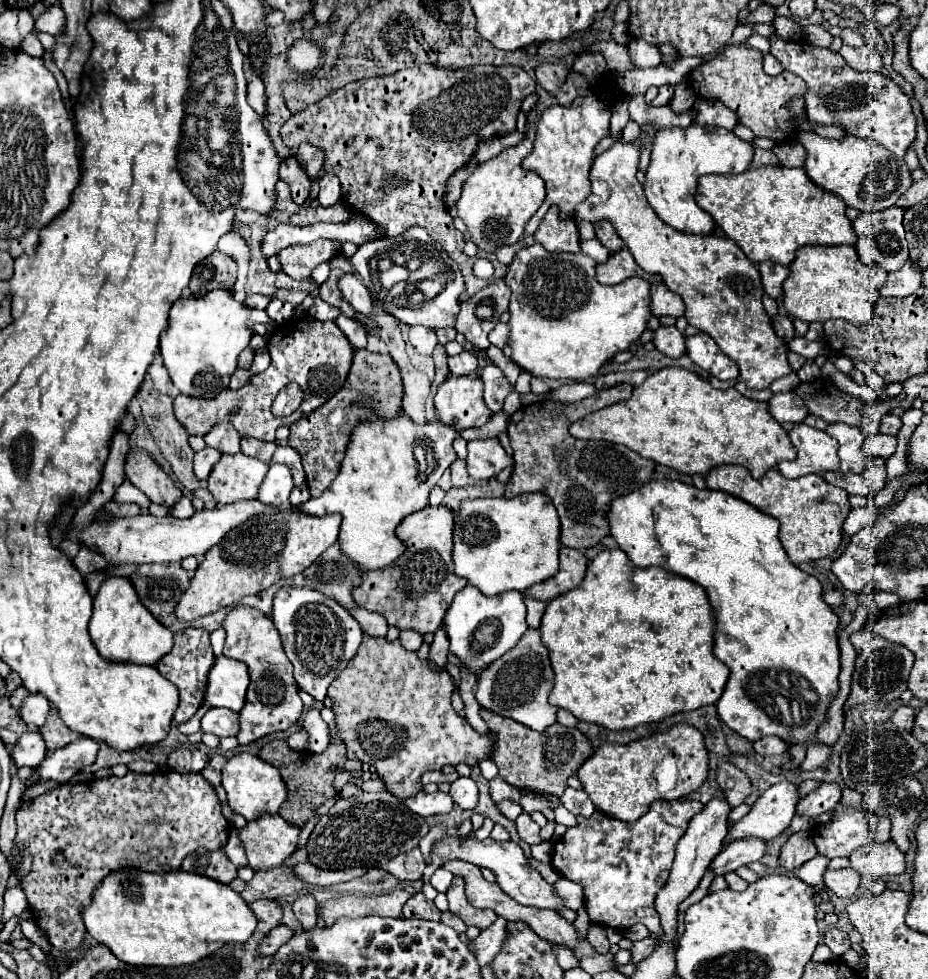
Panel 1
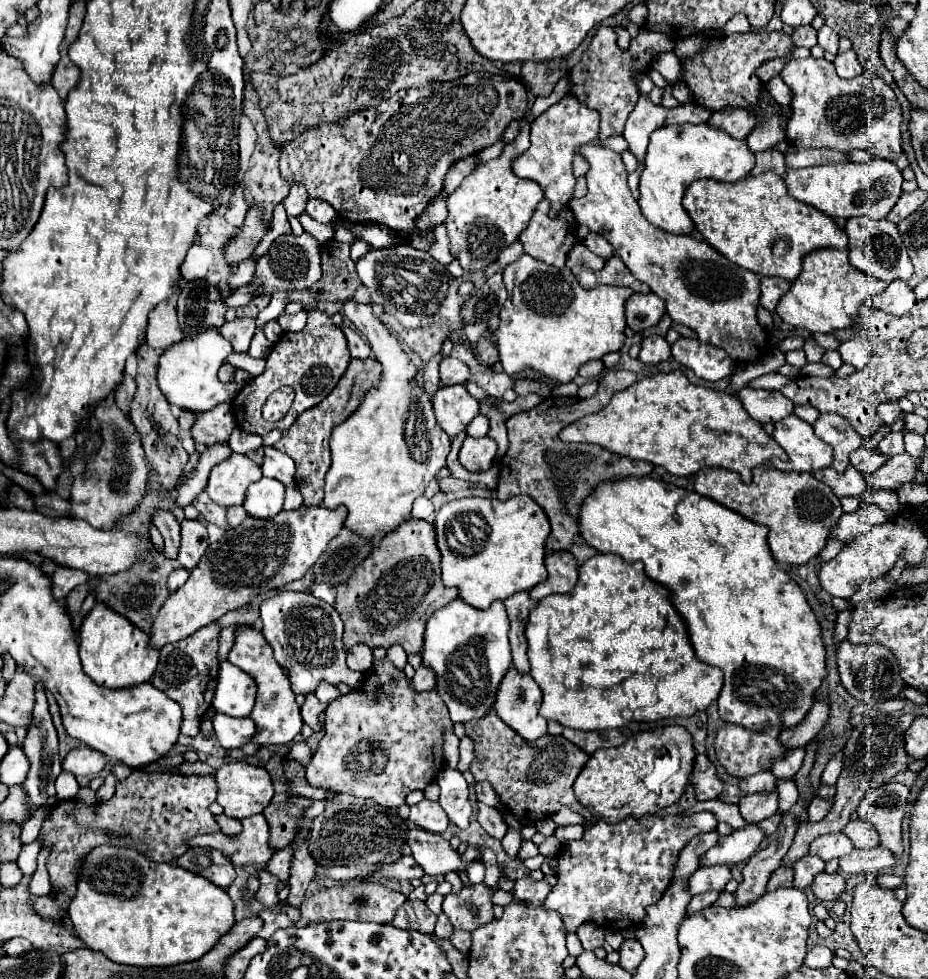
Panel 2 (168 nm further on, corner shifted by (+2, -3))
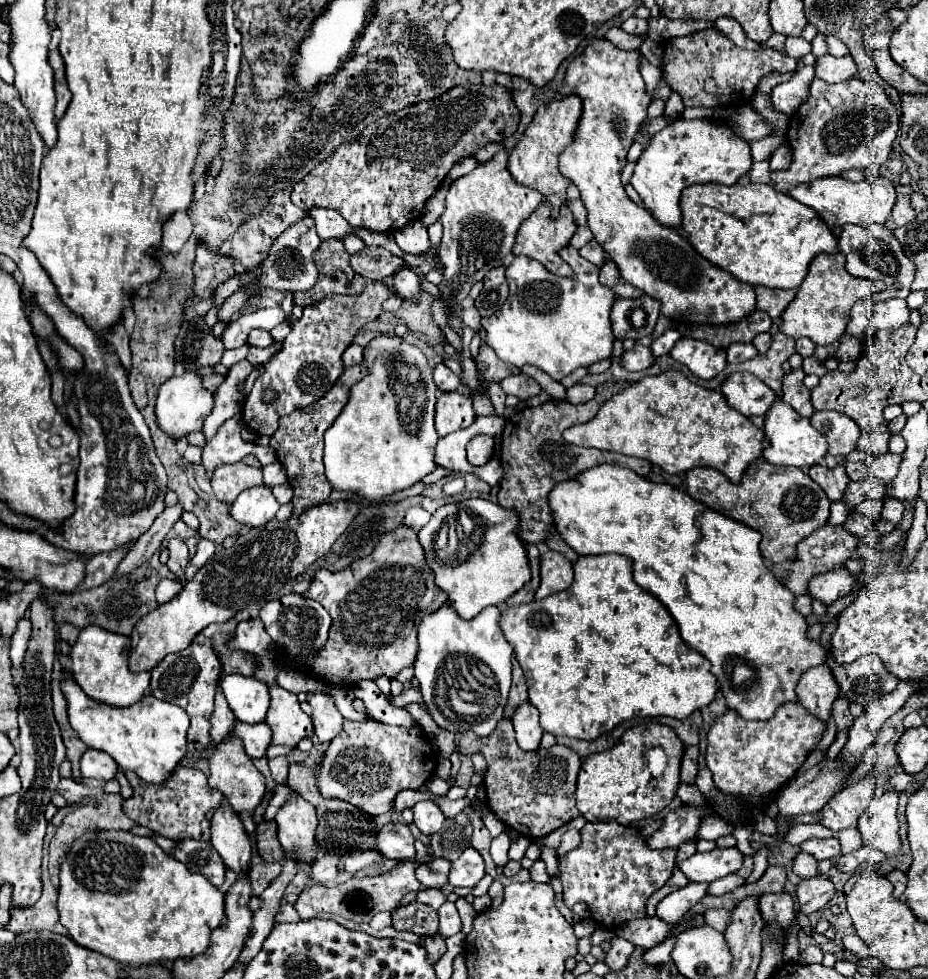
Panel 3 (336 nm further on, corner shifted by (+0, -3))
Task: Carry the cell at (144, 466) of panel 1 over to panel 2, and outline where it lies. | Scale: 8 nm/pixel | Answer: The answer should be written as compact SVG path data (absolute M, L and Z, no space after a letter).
M156 509L152 515L152 523L158 527L158 531L164 537L164 555L170 559L176 559L178 547L180 547L180 523L172 515L172 511Z

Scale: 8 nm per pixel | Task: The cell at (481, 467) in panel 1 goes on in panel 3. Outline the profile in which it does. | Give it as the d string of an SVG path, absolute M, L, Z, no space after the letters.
M488 435L472 437L466 445L466 451L468 451L468 461L472 465L476 465L476 467L486 465L494 453L494 439Z

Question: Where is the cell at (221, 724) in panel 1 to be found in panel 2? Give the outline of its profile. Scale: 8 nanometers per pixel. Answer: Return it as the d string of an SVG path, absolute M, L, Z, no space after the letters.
M216 713L212 717L212 725L214 725L214 733L220 741L220 745L224 749L238 749L244 743L248 743L248 739L254 735L254 723L250 721L250 717L228 717L222 713Z

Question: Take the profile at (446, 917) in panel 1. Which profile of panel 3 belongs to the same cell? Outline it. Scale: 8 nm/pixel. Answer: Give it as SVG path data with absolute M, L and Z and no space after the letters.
M446 901L440 909L438 909L438 917L440 917L440 933L444 937L456 935L460 931L460 915L456 911L456 905Z

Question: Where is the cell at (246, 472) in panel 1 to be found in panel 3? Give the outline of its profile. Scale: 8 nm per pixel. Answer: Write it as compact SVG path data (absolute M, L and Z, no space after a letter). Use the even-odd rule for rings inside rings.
M244 461L222 465L212 473L214 495L224 503L232 503L244 489L258 485L262 485L262 469L254 469ZM248 481L256 481L256 483L248 483Z

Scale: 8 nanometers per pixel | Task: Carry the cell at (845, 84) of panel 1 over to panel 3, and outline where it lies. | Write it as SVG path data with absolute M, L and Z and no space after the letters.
M814 79L806 103L790 121L786 133L792 147L792 163L784 173L772 171L770 185L778 193L786 193L796 185L826 175L842 175L848 169L866 169L872 163L882 165L890 157L898 133L898 121L898 111L880 85L860 79L830 85L822 79Z

